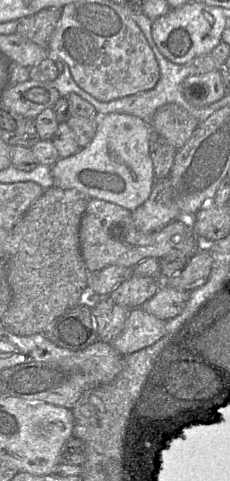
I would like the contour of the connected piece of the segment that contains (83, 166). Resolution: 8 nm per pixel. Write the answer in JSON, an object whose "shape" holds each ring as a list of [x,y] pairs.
{"shape":[[[98,113],[95,121],[97,130],[93,140],[76,154],[59,158],[51,167],[54,185],[63,189],[75,189],[91,198],[105,200],[133,211],[149,198],[156,181],[149,153],[150,124],[126,113]]]}

